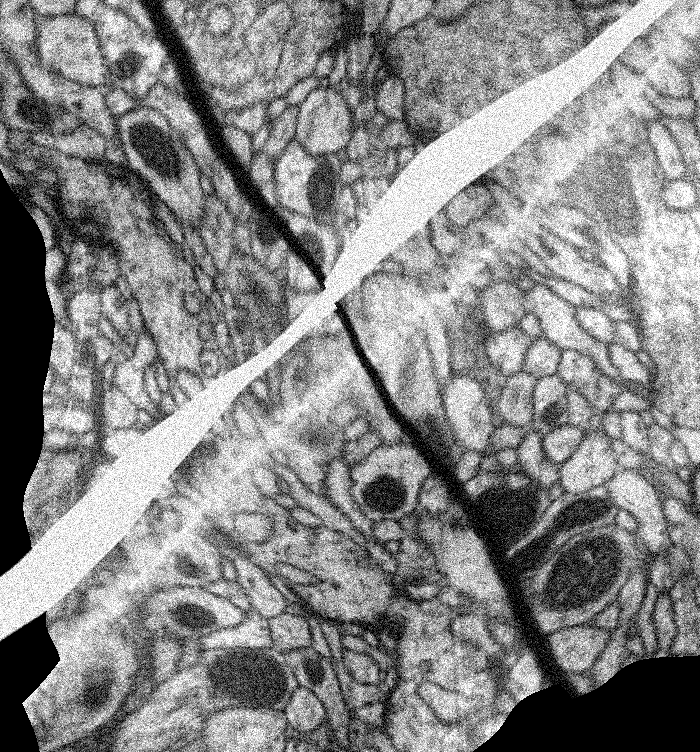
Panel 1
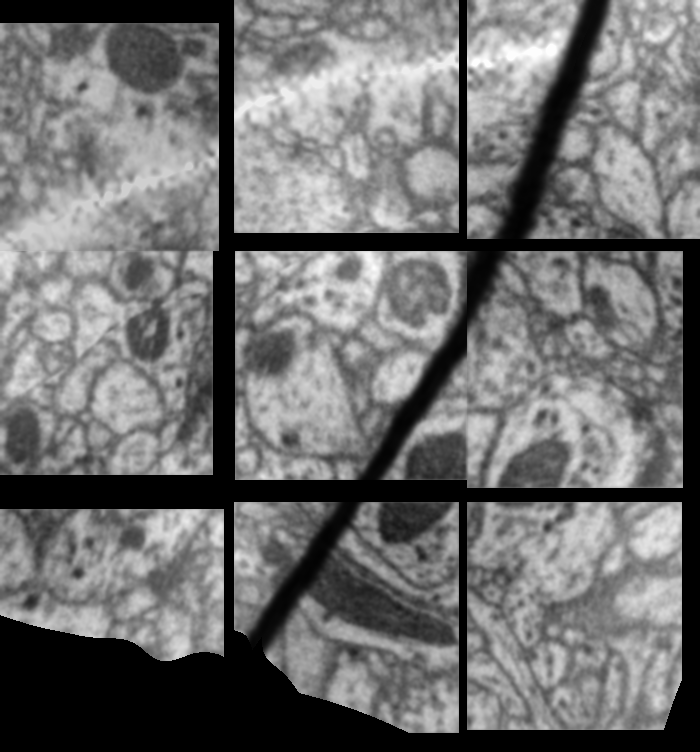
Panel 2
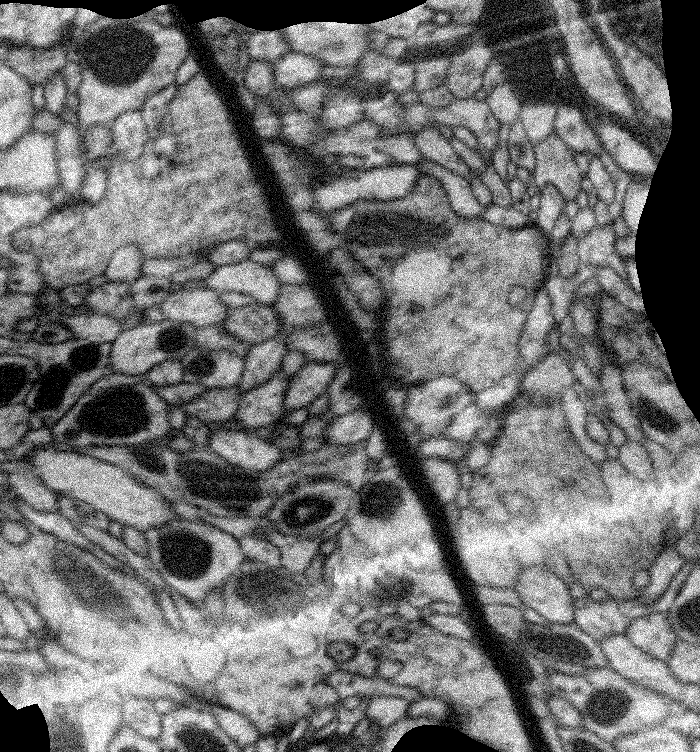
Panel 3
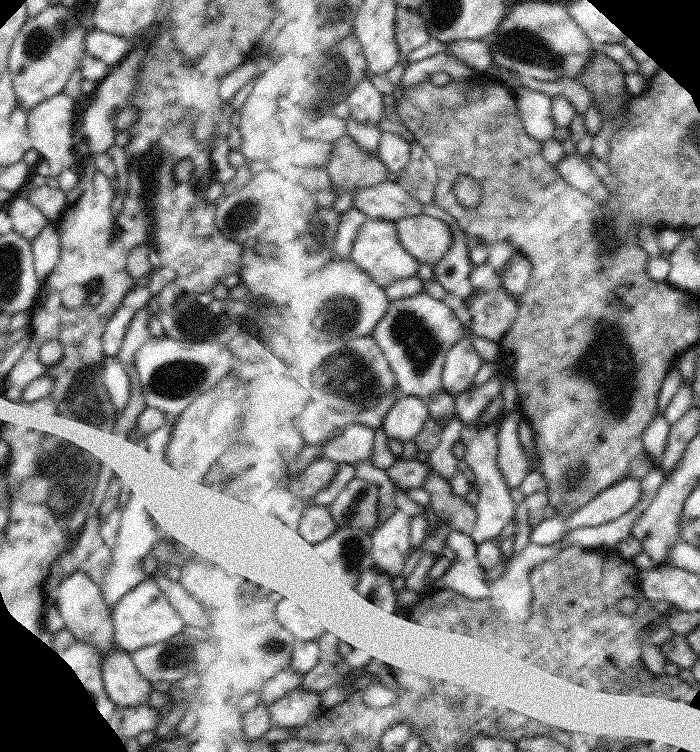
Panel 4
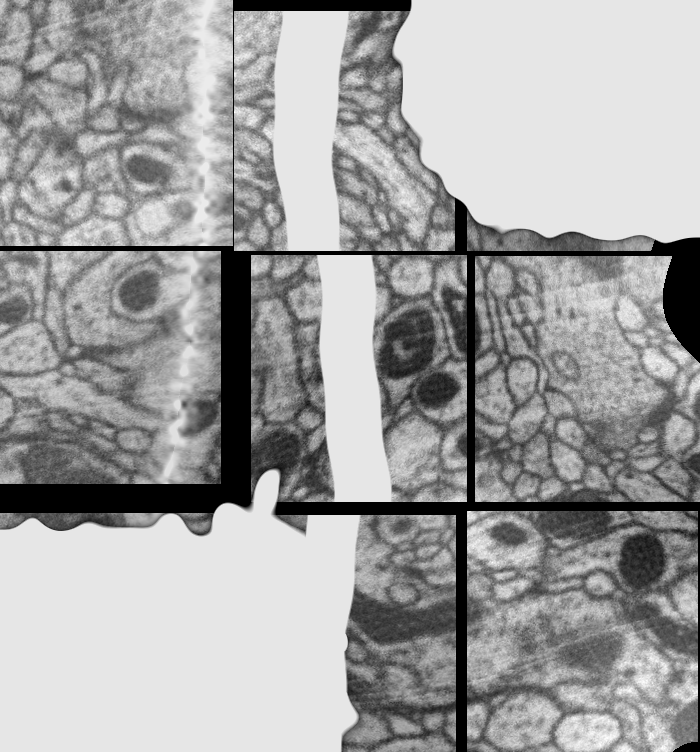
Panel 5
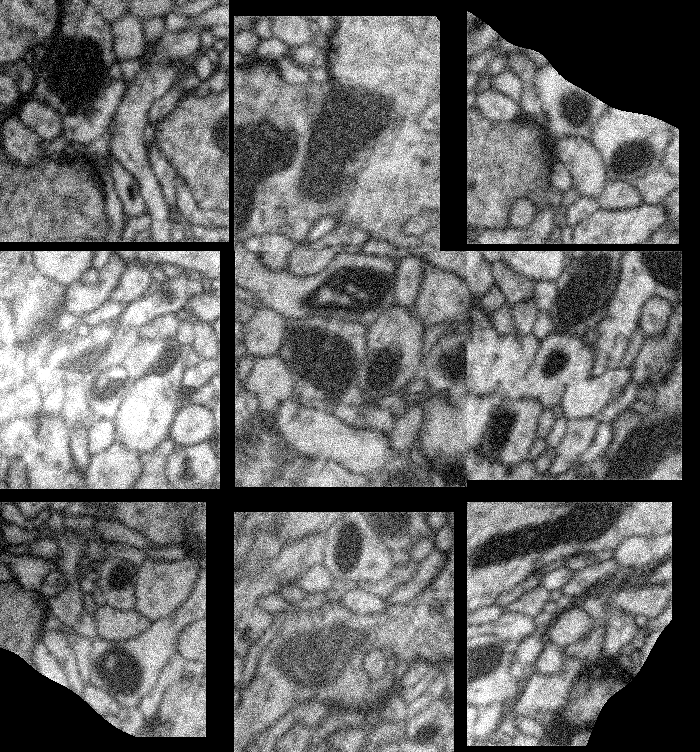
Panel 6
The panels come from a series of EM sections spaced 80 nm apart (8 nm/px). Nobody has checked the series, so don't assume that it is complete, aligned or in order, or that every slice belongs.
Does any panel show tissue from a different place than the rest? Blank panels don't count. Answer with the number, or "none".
2

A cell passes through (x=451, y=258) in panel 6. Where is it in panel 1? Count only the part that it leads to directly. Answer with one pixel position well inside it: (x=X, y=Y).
(x=325, y=120)

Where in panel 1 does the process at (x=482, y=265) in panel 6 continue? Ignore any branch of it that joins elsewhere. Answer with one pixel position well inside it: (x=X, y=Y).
(x=280, y=132)

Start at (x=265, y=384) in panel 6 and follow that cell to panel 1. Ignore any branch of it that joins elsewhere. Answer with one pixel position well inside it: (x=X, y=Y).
(x=465, y=403)

